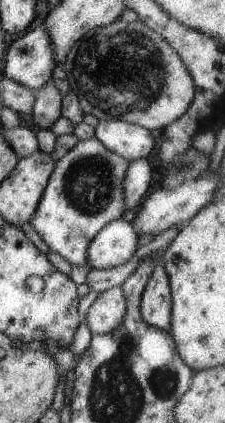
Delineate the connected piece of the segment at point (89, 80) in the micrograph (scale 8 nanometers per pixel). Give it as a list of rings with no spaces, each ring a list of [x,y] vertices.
[[[118,18],[108,26],[89,30],[68,51],[64,70],[68,80],[65,85],[72,88],[85,113],[95,116],[99,121],[116,118],[143,126],[155,133],[178,120],[188,110],[196,94],[193,78],[180,55],[158,32],[140,20],[125,22]]]

